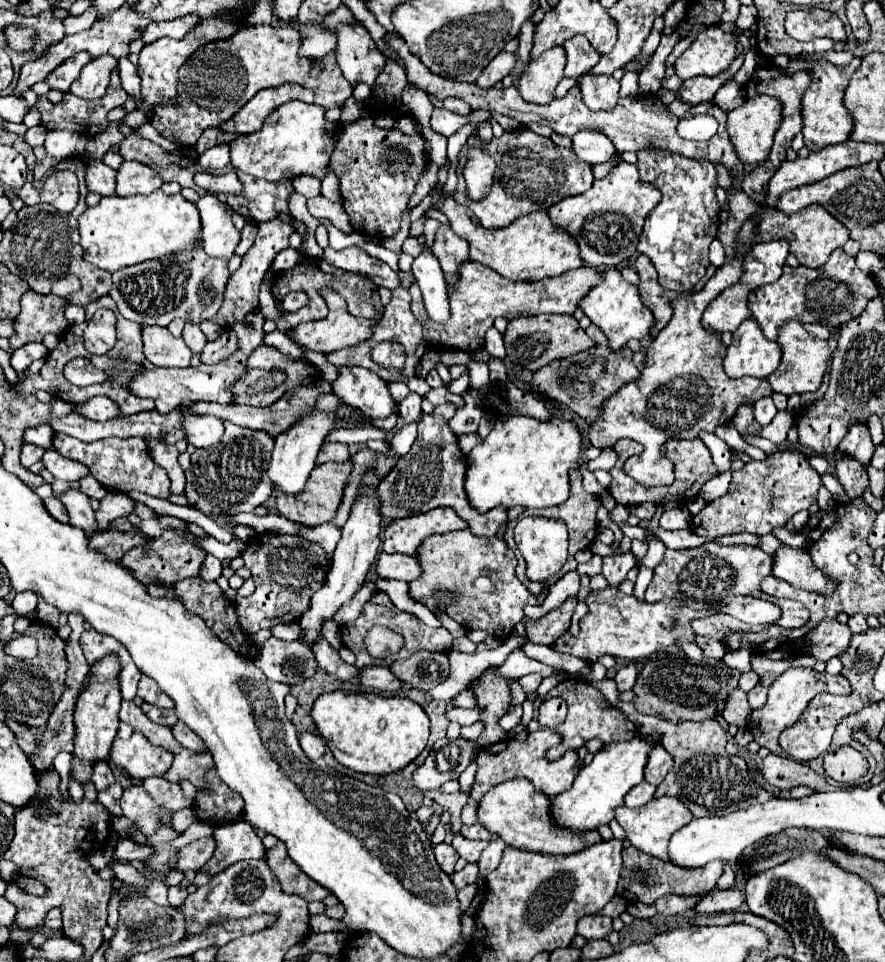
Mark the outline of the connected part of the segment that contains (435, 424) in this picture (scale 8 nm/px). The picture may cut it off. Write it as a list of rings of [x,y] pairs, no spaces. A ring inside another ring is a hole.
[[[444,403],[434,409],[432,415],[424,415],[418,423],[418,437],[412,445],[412,449],[398,459],[398,463],[392,467],[392,471],[380,481],[378,485],[378,499],[380,499],[380,511],[382,517],[394,521],[394,519],[406,519],[414,517],[426,511],[432,511],[436,507],[454,507],[462,519],[468,521],[468,529],[478,537],[490,537],[494,535],[500,525],[508,521],[508,509],[496,507],[486,513],[478,513],[470,503],[464,489],[466,483],[466,455],[458,447],[458,437],[448,427],[448,419],[456,413],[454,403]]]

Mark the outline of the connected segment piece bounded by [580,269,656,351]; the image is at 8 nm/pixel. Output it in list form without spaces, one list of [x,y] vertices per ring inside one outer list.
[[[606,269],[602,283],[596,285],[588,293],[588,297],[584,297],[584,301],[580,301],[580,307],[590,317],[590,321],[600,327],[602,333],[608,337],[612,351],[620,351],[630,339],[650,339],[650,331],[656,323],[652,311],[648,311],[648,307],[640,301],[638,287],[624,281],[618,269]]]

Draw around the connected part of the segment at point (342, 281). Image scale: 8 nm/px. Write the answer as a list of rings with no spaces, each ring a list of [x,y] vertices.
[[[304,259],[300,261],[294,269],[290,271],[282,271],[278,273],[280,279],[276,279],[276,287],[272,287],[272,295],[274,299],[280,303],[280,299],[290,293],[290,291],[306,291],[308,297],[310,297],[310,303],[308,307],[296,311],[296,313],[284,313],[284,319],[282,321],[276,321],[276,327],[280,331],[286,331],[286,327],[296,327],[298,323],[306,323],[306,321],[314,321],[314,319],[324,319],[328,315],[328,305],[322,297],[322,289],[332,289],[336,291],[338,295],[342,295],[348,303],[348,311],[352,315],[360,315],[360,317],[382,317],[382,303],[380,303],[380,297],[377,293],[378,286],[372,283],[372,279],[360,275],[360,273],[348,273],[348,271],[340,271],[340,269],[334,269],[334,267],[328,267],[328,265],[322,265],[322,261],[318,263],[318,259]]]

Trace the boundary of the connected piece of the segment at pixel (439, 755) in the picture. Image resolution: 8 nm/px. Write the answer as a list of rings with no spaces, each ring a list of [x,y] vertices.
[[[442,739],[430,749],[426,761],[414,771],[416,789],[428,791],[438,789],[442,783],[450,779],[458,779],[460,773],[470,765],[474,755],[474,745],[466,739],[448,741]]]

